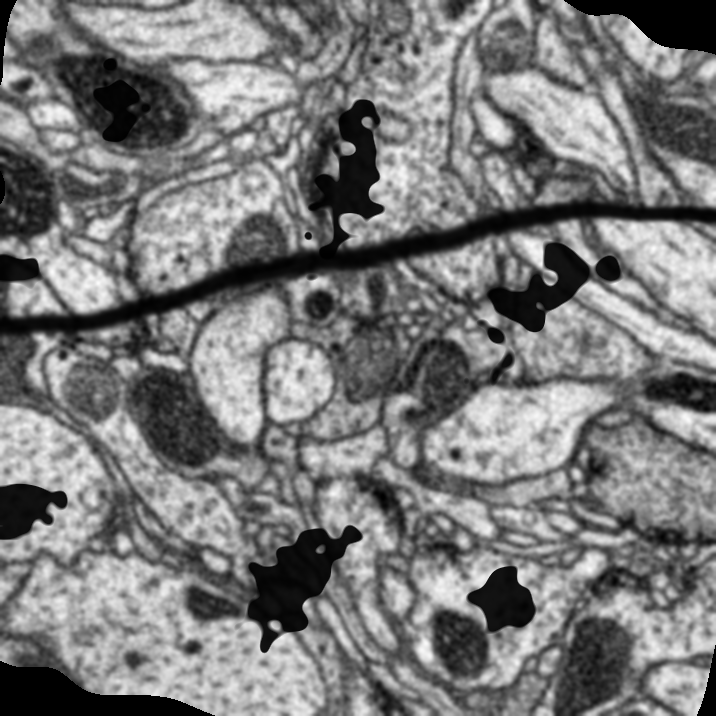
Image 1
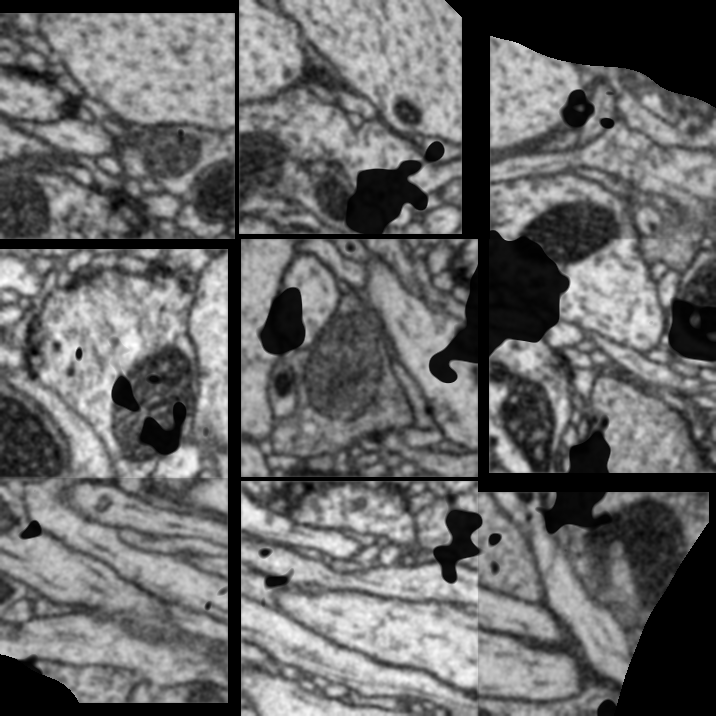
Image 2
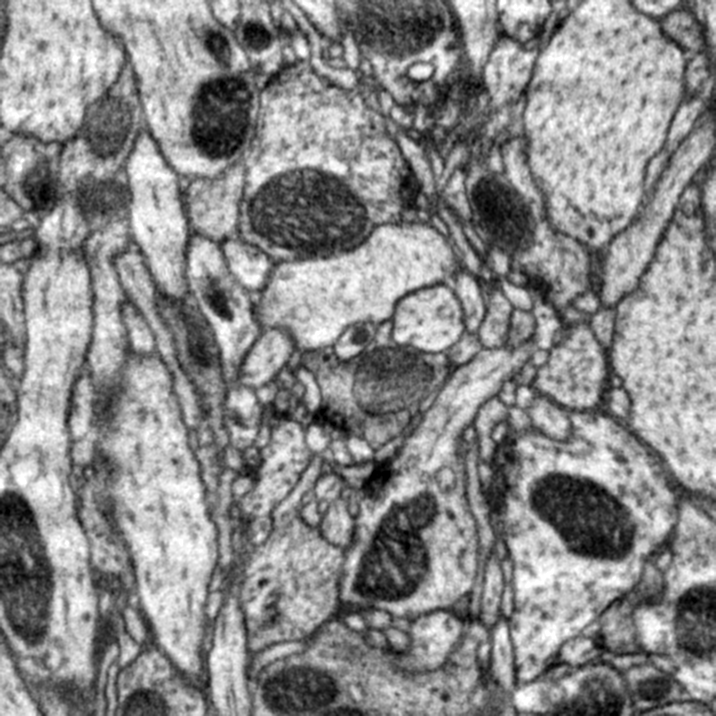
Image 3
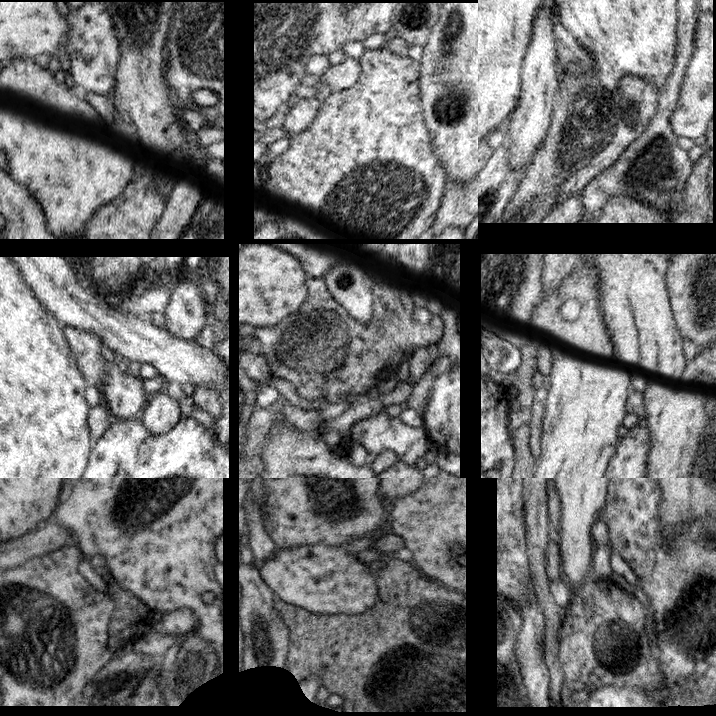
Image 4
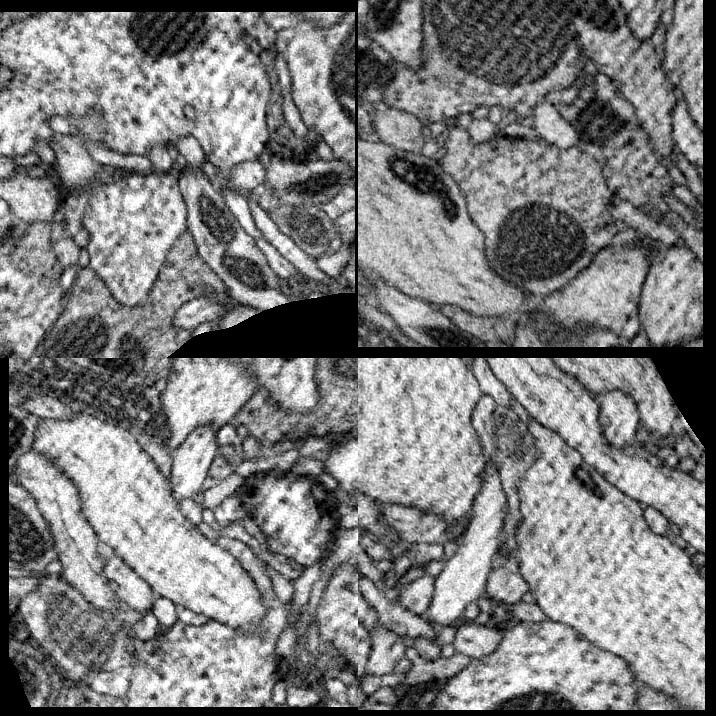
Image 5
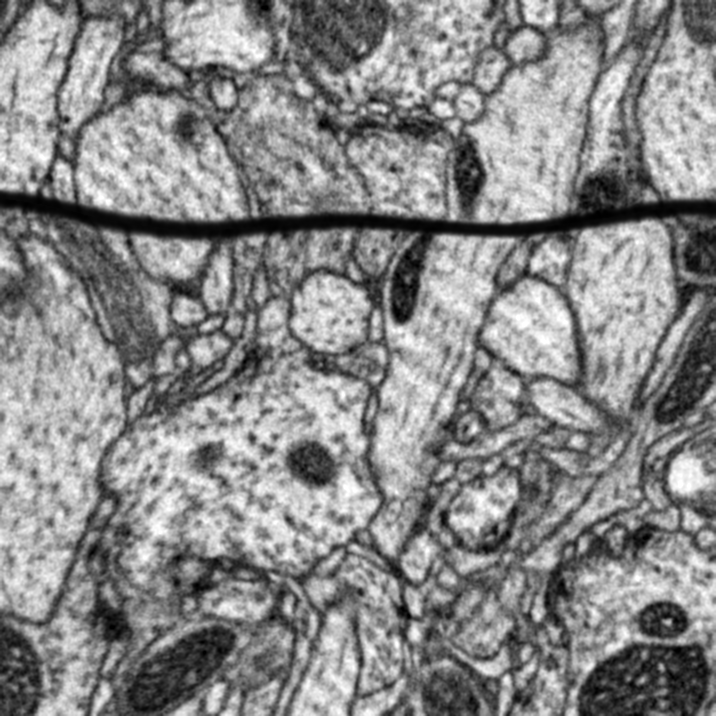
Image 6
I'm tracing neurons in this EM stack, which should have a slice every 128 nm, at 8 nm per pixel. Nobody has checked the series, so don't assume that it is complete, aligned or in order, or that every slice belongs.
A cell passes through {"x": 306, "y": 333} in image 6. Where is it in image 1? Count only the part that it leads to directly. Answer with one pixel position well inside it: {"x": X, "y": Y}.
{"x": 299, "y": 380}

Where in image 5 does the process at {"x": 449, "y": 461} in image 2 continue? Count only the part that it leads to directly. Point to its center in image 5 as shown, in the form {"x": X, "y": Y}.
{"x": 29, "y": 198}

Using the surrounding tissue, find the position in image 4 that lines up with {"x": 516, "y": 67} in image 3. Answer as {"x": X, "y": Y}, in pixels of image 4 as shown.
{"x": 102, "y": 110}

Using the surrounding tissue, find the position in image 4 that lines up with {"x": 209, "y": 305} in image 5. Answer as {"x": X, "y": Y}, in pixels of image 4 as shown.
{"x": 318, "y": 678}

